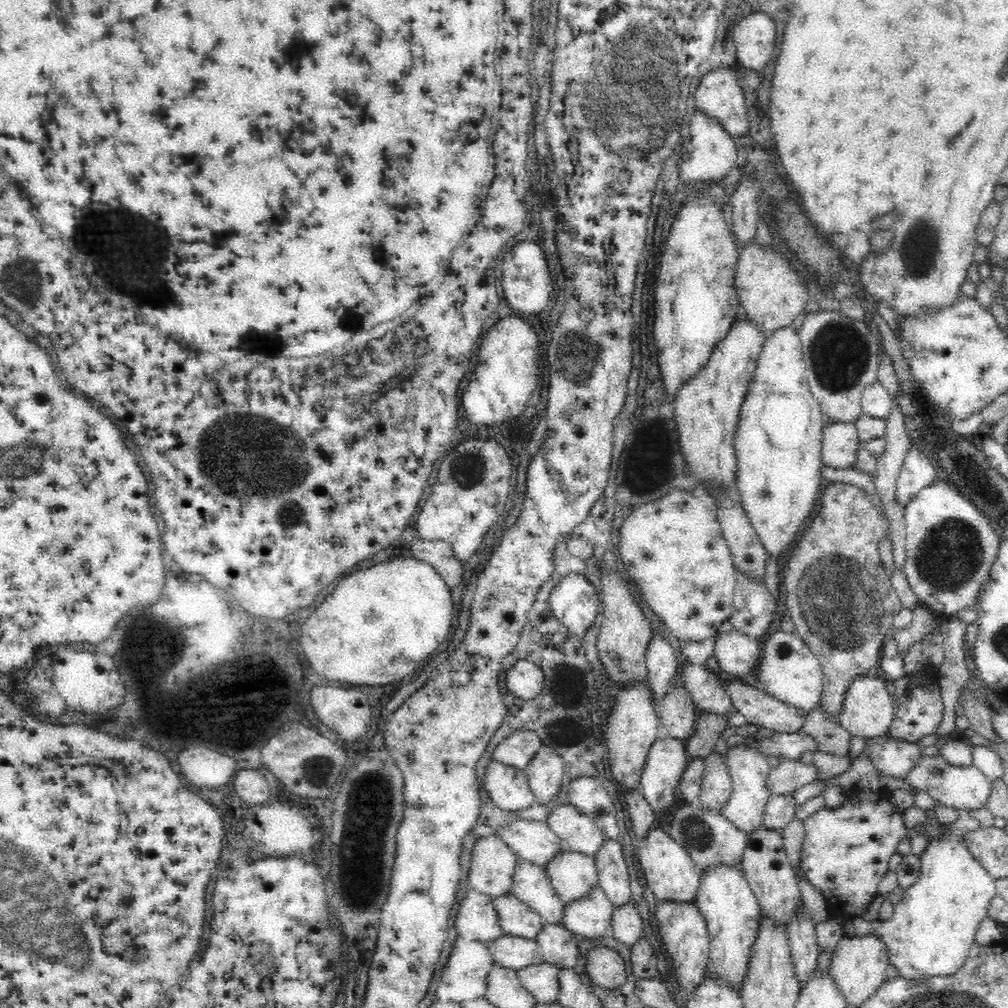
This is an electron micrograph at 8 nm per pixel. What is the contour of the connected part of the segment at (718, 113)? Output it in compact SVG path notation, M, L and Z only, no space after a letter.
M718 68L712 71L704 71L702 73L702 80L695 84L696 90L692 90L695 93L695 110L703 112L709 118L713 118L736 143L742 134L748 132L749 123L745 109L744 95L741 93L741 86L737 82L734 68Z

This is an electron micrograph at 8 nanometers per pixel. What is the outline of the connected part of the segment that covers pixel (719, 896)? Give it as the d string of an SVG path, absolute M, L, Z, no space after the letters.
M712 868L710 872L704 872L701 878L700 891L692 903L706 921L709 936L707 976L713 978L714 983L740 994L751 968L749 963L760 928L761 914L757 909L756 897L752 895L740 868Z

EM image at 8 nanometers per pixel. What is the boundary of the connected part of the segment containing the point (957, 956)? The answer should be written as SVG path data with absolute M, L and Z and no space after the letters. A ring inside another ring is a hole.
M960 811L959 816L961 818L961 822L958 825L955 825L954 827L947 827L947 828L951 828L951 830L955 833L953 836L943 836L943 840L941 842L935 841L935 842L928 844L926 850L924 850L924 853L920 856L922 875L920 876L920 878L918 880L916 880L916 882L911 887L906 889L906 892L904 892L904 895L902 896L902 900L898 901L897 904L894 905L894 913L893 913L893 916L889 920L880 920L880 919L877 919L876 921L861 920L861 919L854 917L854 918L846 919L844 921L845 936L848 936L848 937L875 936L878 940L880 940L880 942L886 948L886 952L888 952L888 965L892 964L892 966L894 966L894 968L896 968L896 970L898 970L899 977L903 978L904 980L911 980L911 982L916 982L916 980L928 980L928 978L934 978L936 976L952 976L952 974L956 974L956 972L958 972L958 970L960 970L960 968L962 968L962 966L964 966L966 958L968 957L969 951L971 950L971 947L975 943L974 936L976 936L976 931L978 930L978 924L980 924L980 922L982 922L982 920L984 920L984 918L986 918L986 916L988 916L989 904L993 900L993 898L997 896L994 879L992 879L992 877L988 877L988 874L986 874L986 871L982 867L980 867L980 865L978 865L978 863L976 863L976 861L974 861L974 859L972 859L972 857L970 857L970 855L968 855L968 851L966 851L966 849L964 849L964 845L962 845L962 834L964 834L964 832L972 832L972 830L979 830L981 828L980 824L978 824L977 821L974 821L974 818L968 817L968 812L966 812L966 811Z

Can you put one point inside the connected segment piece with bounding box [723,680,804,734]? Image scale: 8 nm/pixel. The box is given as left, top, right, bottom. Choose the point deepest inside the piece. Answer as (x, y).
(758, 707)

